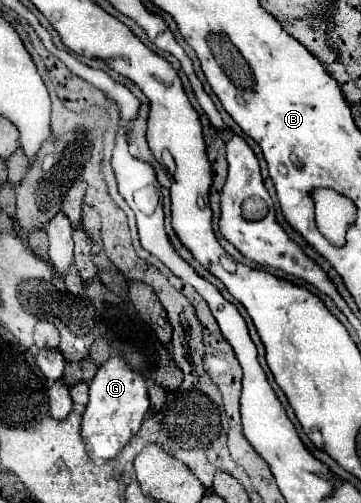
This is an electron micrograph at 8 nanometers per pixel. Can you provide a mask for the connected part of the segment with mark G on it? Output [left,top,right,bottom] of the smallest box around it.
[82,355,150,459]

